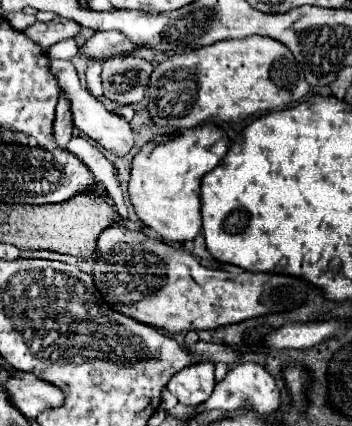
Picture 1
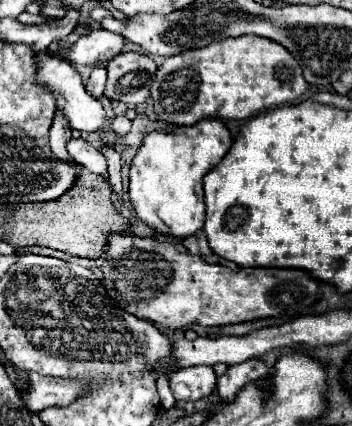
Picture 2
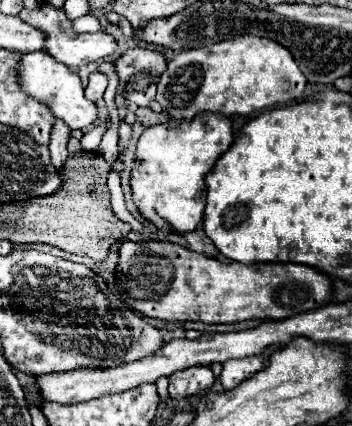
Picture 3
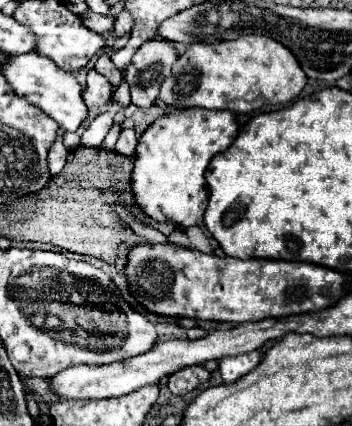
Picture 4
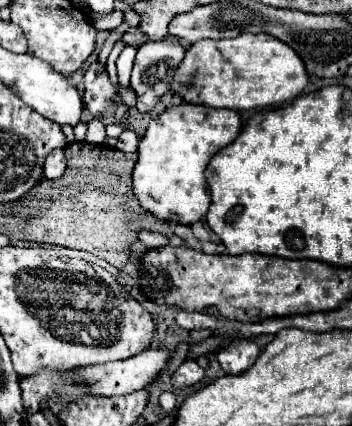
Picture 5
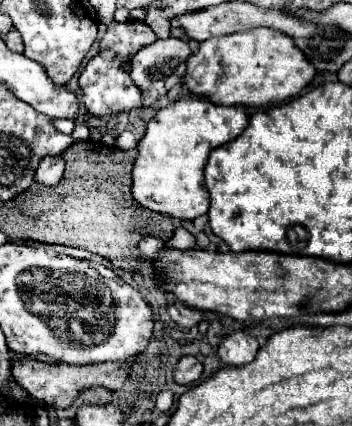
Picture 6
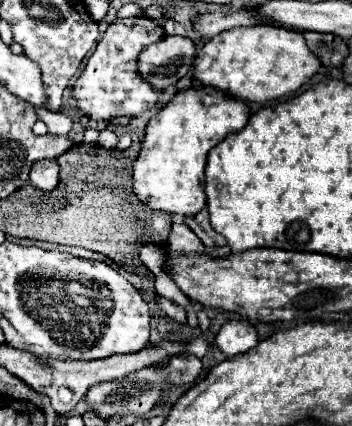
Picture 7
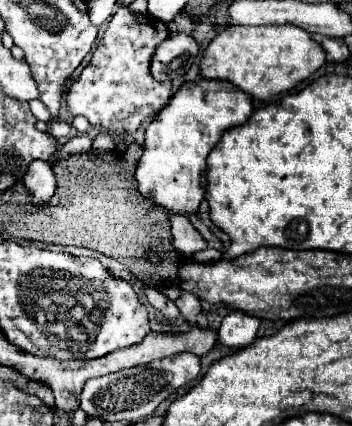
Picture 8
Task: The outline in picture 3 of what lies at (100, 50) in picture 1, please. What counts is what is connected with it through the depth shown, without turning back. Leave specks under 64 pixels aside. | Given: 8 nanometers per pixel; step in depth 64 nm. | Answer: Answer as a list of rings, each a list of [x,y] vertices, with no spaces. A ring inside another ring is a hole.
[[[42,2],[34,10],[22,8],[22,12],[18,16],[26,24],[30,24],[30,26],[34,26],[34,28],[38,28],[38,30],[42,30],[46,34],[44,50],[54,60],[58,60],[62,64],[68,64],[70,70],[76,70],[76,68],[80,68],[84,64],[90,64],[90,62],[98,62],[98,60],[110,56],[116,50],[116,40],[106,32],[96,32],[96,34],[78,34],[78,32],[74,32],[74,22],[66,16],[64,8],[56,8],[50,2]]]

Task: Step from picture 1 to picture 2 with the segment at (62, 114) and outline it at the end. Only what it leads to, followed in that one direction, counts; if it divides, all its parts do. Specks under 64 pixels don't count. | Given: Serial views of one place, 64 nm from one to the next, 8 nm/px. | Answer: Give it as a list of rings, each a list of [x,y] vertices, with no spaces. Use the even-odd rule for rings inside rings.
[[[56,112],[54,124],[50,128],[50,148],[58,160],[68,160],[68,152],[66,152],[68,140],[70,140],[70,126],[64,120],[64,116],[60,116],[60,112]]]

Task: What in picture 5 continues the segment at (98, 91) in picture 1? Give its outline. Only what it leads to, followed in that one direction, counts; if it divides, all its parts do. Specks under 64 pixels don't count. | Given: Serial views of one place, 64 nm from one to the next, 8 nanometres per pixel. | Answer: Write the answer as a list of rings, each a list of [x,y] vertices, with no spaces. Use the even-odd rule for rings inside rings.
[[[96,60],[84,72],[84,96],[82,96],[84,106],[94,116],[102,116],[108,112],[108,104],[116,106],[116,98],[120,98],[128,108],[134,108],[138,100],[132,88],[122,88],[118,84],[112,84],[106,66],[102,66]]]

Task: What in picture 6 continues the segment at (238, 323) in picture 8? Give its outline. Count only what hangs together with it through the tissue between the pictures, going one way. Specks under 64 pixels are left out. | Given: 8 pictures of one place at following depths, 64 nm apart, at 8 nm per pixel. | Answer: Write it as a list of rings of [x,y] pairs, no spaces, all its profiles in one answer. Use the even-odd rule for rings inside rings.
[[[236,330],[220,340],[218,356],[228,366],[242,366],[254,360],[256,350],[258,350],[258,340],[246,330]]]

